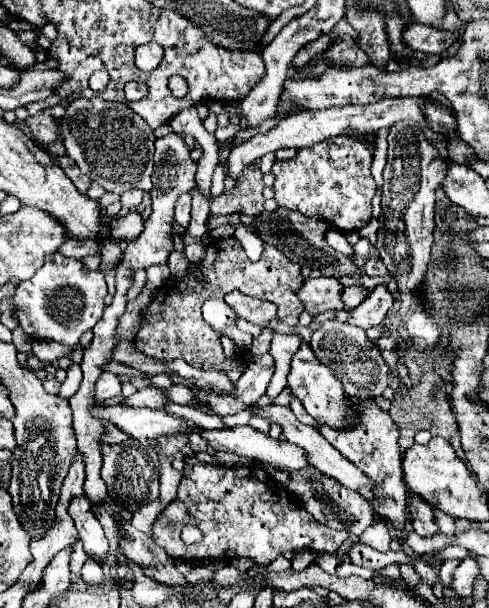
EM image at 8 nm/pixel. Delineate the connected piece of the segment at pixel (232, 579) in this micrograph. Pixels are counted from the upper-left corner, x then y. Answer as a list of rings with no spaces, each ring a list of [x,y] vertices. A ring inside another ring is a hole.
[[[228,563],[228,565],[224,565],[222,569],[218,569],[216,571],[216,583],[220,583],[220,585],[232,585],[232,583],[236,583],[238,581],[238,577],[240,575],[244,575],[242,571],[238,571],[232,563]]]

